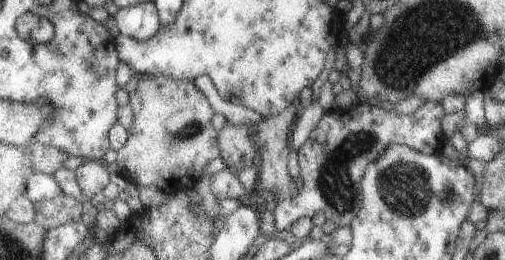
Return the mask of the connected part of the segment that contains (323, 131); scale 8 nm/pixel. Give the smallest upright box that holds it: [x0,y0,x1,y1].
[272,101,446,233]

